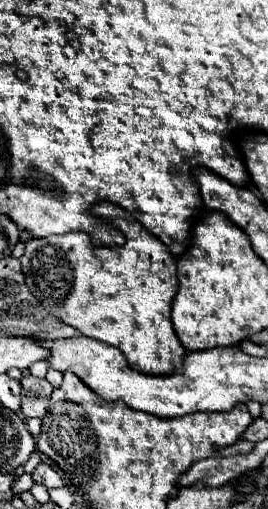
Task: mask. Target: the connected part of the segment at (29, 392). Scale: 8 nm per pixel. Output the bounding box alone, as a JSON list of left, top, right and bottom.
[21,375,53,417]

